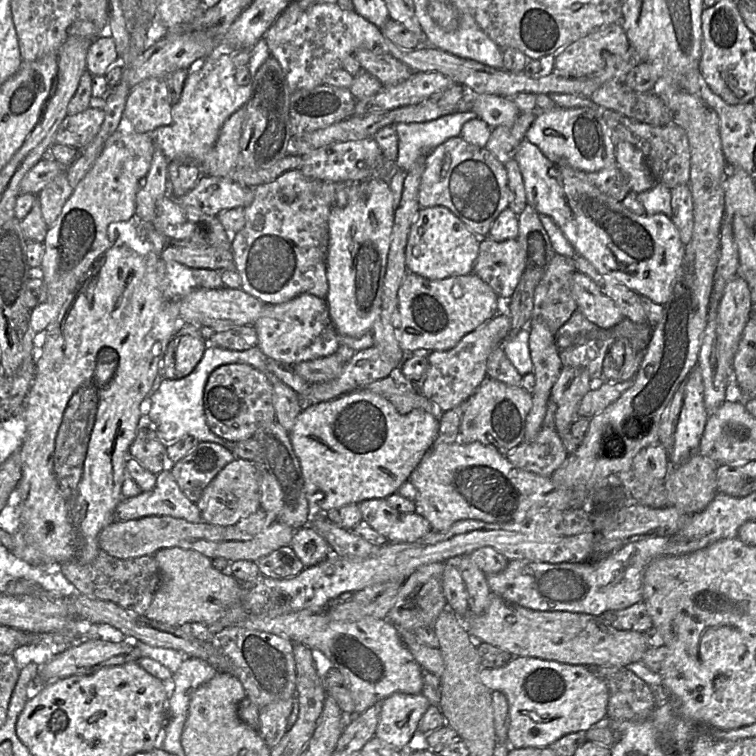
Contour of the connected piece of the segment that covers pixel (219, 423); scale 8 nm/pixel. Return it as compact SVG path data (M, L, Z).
M231 363L217 367L206 382L203 405L210 430L225 441L251 439L259 428L276 419L272 383L265 373L249 364Z

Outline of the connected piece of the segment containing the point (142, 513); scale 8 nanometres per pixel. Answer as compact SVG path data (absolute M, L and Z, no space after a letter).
M171 471L156 475L152 490L123 498L115 508L114 521L139 519L146 516L171 516L191 523L202 521L196 503L191 502L179 488Z

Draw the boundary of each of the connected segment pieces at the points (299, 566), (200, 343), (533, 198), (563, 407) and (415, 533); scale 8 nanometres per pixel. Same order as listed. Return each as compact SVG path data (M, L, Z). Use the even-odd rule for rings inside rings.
M290 546L281 547L255 561L260 574L272 579L297 576L305 568Z
M181 323L167 346L160 375L164 379L187 376L199 363L207 346L207 335L200 327Z
M526 138L520 143L514 159L523 177L527 204L532 206L539 215L549 216L558 225L577 256L585 258L602 275L623 284L656 304L664 305L668 301L685 253L685 245L670 217L662 213L635 214L622 202L616 201L594 185L583 181L582 179L585 179L585 174L588 172L550 161L536 145Z
M562 367L549 397L556 405L554 422L557 433L570 427L577 418L580 402L593 384L585 368Z
M369 499L357 505L362 520L388 542L412 543L432 530L430 523L420 513L400 513L387 504L387 499Z

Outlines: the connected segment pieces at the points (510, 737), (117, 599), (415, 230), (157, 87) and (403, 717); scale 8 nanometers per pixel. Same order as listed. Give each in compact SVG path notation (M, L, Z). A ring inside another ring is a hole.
M512 657L501 668L481 669L479 679L488 690L499 691L507 699L507 743L513 749L547 747L568 733L588 730L607 714L608 688L585 666Z
M100 549L96 559L89 564L65 562L63 575L78 591L88 597L111 601L125 610L144 615L160 584L160 571L154 555L120 559Z
M444 206L420 208L410 229L405 251L408 272L429 280L467 275L473 272L480 238Z
M148 78L130 88L122 117L127 118L136 132L151 134L160 126L171 123L171 103L162 78Z
M422 693L392 694L380 703L375 736L399 751L406 749L421 717L430 706Z

